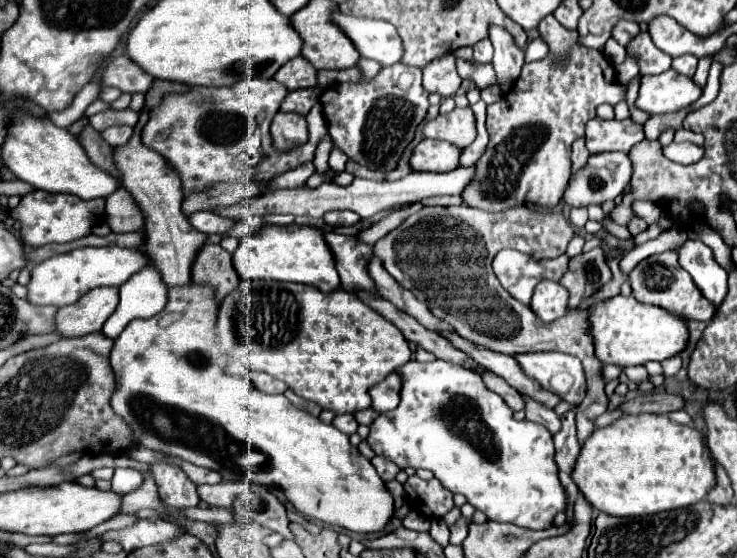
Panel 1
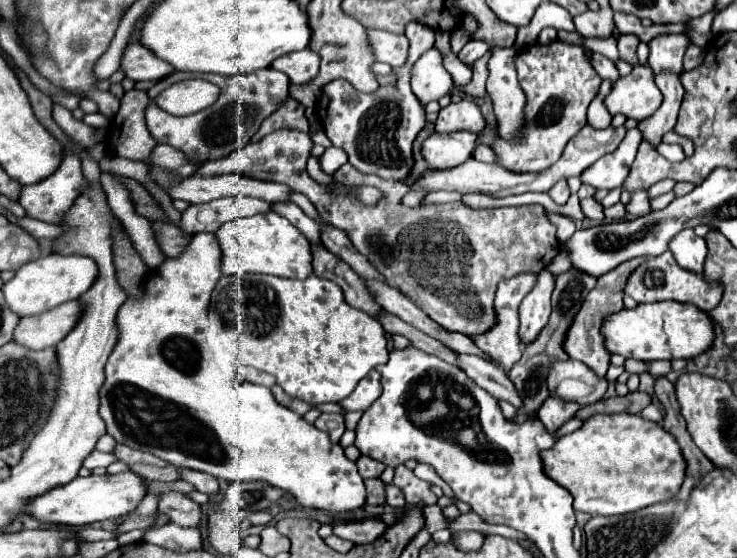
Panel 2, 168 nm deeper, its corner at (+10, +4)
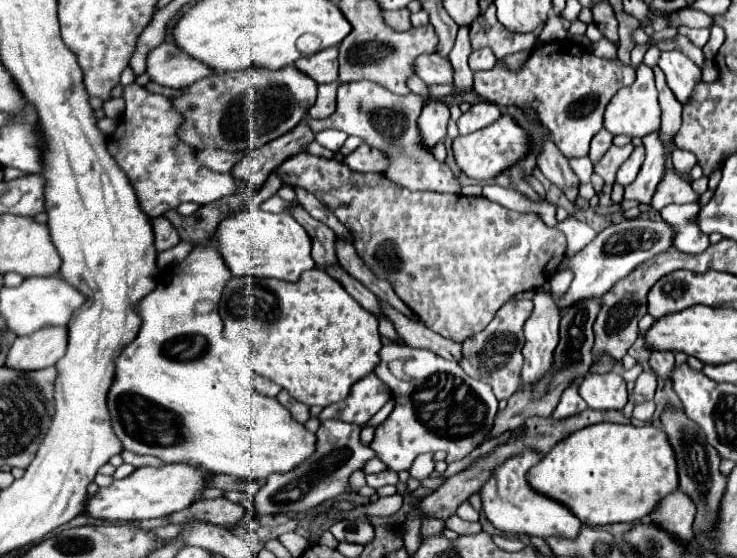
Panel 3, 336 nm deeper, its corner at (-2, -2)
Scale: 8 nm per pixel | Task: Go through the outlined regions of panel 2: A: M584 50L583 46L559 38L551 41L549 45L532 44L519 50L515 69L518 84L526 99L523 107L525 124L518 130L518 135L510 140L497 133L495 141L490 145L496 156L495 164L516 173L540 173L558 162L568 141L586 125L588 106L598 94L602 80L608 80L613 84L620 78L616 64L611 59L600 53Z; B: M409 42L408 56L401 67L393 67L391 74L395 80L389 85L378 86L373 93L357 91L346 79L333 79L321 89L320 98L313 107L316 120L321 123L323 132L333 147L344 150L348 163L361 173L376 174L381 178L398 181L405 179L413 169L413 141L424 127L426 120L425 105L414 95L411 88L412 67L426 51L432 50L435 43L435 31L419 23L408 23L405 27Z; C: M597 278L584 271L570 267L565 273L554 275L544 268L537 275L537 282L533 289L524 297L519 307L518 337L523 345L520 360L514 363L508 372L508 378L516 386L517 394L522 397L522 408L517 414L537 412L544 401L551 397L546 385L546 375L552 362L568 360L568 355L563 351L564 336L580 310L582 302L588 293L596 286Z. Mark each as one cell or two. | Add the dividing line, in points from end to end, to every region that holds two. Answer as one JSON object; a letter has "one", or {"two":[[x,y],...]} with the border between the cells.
{"A":{"two":[[587,52],[586,56],[589,62],[603,78]]},"B":"one","C":{"two":[[555,280],[554,288],[550,295],[550,314],[548,320],[537,335],[523,345]]}}

